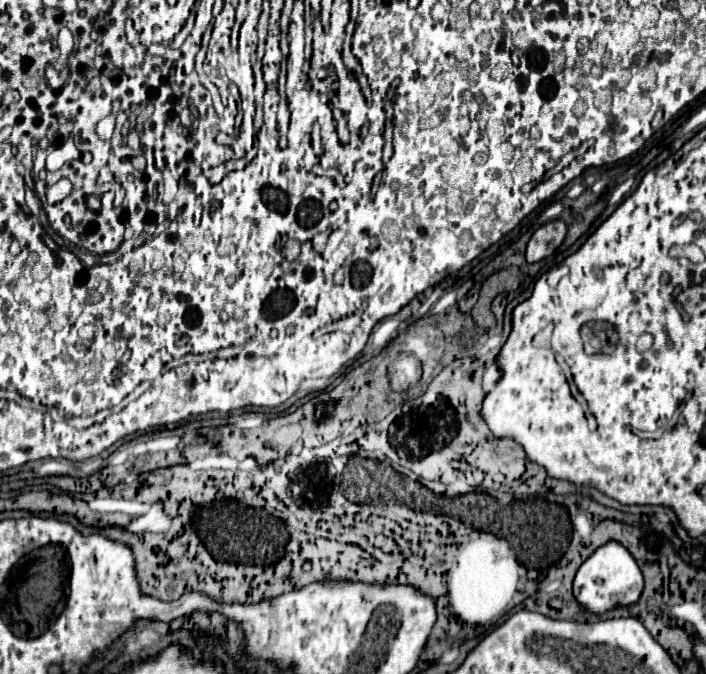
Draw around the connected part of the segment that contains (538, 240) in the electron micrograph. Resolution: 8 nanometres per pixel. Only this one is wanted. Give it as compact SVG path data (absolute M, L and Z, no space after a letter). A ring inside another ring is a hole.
M560 219L550 221L550 223L542 225L540 229L536 229L528 241L526 261L536 263L536 261L552 255L562 245L564 233L566 233L566 225Z

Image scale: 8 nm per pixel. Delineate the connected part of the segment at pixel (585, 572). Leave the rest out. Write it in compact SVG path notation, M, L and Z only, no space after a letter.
M610 541L592 553L582 567L576 573L574 579L574 599L586 609L588 613L602 615L614 607L628 607L634 605L644 589L644 579L640 573L640 567L636 565L634 557L628 553L628 549L616 541Z

